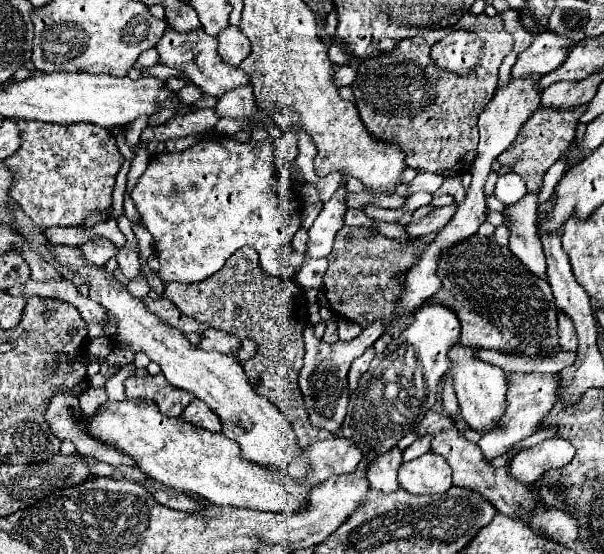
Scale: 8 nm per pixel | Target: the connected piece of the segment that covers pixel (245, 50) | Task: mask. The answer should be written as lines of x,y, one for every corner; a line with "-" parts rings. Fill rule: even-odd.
228,26
218,38
220,58
230,66
240,66
240,62
250,54
250,42
236,26

